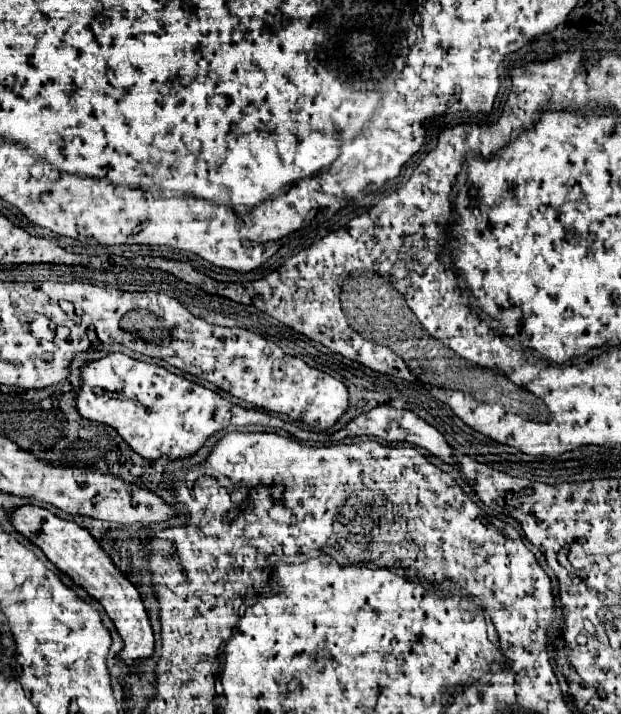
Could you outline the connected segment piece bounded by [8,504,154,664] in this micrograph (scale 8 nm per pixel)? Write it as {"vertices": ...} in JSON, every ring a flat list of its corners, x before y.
{"vertices":[[18,506,8,512,10,524,16,532,20,532,24,538,28,538,32,544,36,544,46,558,58,568,64,570,66,576,70,576,78,586,82,586,92,598,96,598,106,614,112,618,118,634,124,640,124,650,120,652,120,658,124,658,126,664,134,664,138,658,148,658,154,652,154,636,152,626,148,620,148,614,142,606,140,594,134,588,134,584,124,578,118,568,112,564,112,560,104,554,104,550,98,546,98,542,76,522,60,520,56,514,52,514,46,508,40,506]]}

